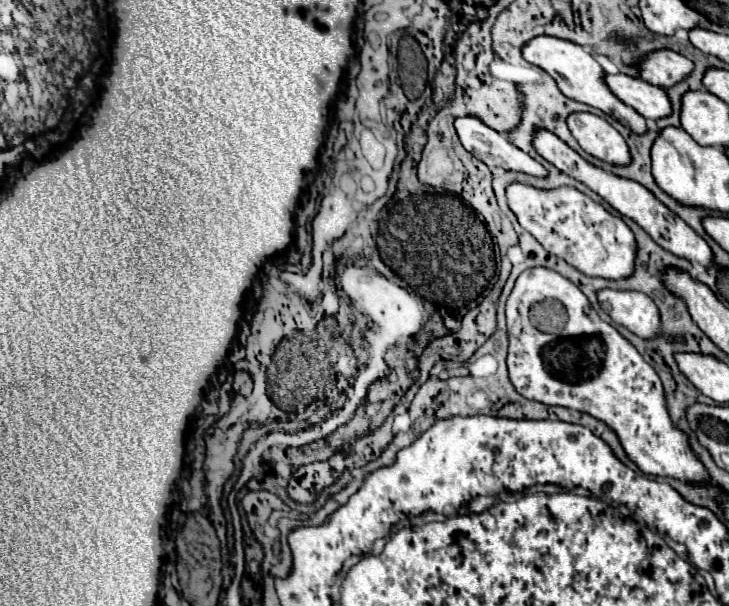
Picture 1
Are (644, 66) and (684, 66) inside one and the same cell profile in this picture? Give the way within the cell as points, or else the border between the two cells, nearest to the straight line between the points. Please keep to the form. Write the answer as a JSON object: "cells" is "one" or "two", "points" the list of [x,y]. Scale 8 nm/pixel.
{"cells":"one","points":[[651,62]]}

